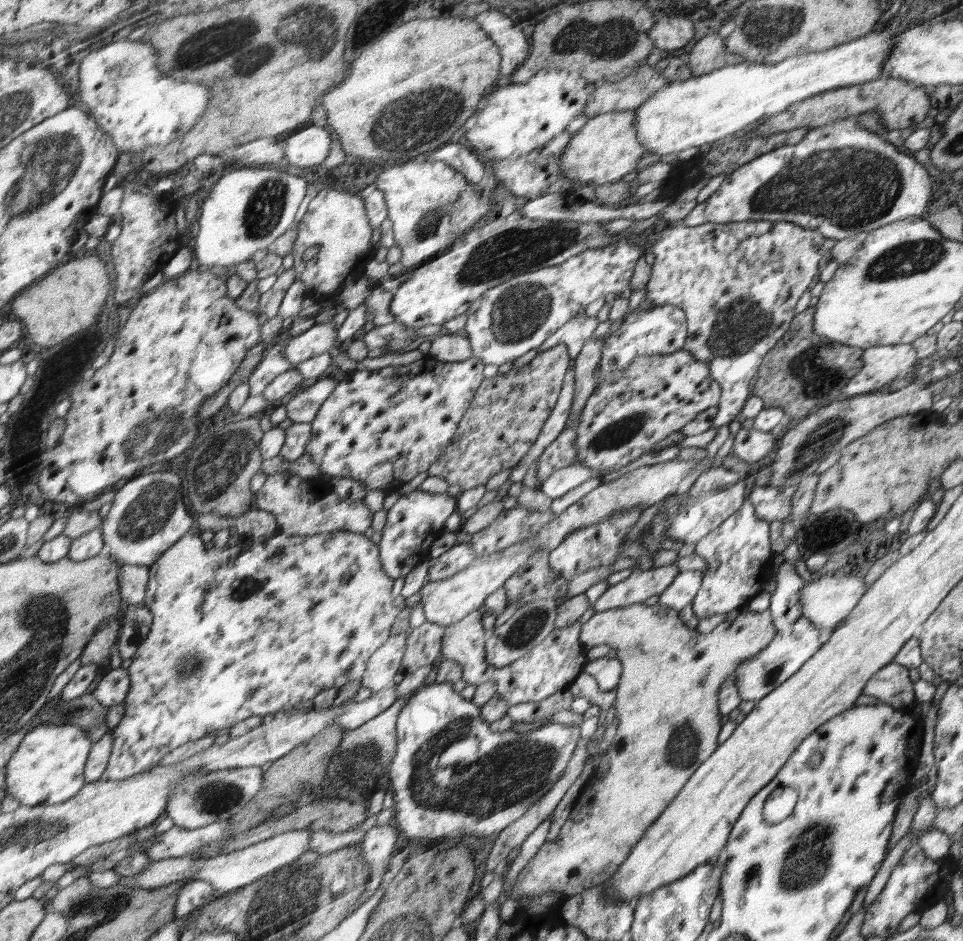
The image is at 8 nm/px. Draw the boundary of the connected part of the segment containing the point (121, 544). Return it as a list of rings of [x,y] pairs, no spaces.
[[[166,468],[139,474],[116,489],[117,497],[103,521],[107,553],[116,561],[141,567],[152,567],[179,540],[193,530],[194,518],[184,501],[182,478]]]

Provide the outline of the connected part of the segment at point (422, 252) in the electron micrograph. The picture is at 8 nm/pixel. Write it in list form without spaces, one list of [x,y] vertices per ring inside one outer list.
[[[422,158],[400,164],[392,162],[384,168],[386,170],[378,172],[374,186],[384,191],[387,217],[392,222],[395,245],[401,250],[399,262],[406,270],[405,276],[416,270],[424,258],[450,242],[456,242],[458,236],[463,236],[476,220],[480,220],[480,216],[495,205],[492,194],[485,200],[481,187],[471,184],[465,174],[444,162],[426,162]]]

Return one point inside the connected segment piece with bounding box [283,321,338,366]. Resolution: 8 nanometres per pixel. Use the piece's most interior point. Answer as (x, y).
(320, 338)

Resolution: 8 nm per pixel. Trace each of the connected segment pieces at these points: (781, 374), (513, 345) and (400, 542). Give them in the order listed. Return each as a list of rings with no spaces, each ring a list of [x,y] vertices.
[[[808,308],[793,319],[790,332],[785,332],[786,340],[766,356],[766,364],[761,364],[762,372],[758,372],[758,380],[754,383],[754,396],[763,400],[764,409],[782,408],[795,422],[822,405],[842,399],[838,396],[844,396],[849,380],[864,368],[864,348],[840,344],[817,335],[813,324],[816,312],[816,308]]]
[[[617,243],[581,252],[562,264],[526,272],[486,291],[486,296],[470,304],[470,312],[465,313],[467,321],[463,330],[467,332],[473,355],[481,357],[485,364],[500,366],[538,348],[594,300],[605,298],[607,294],[620,296],[622,290],[627,290],[634,266],[643,254],[644,249],[634,244]]]
[[[420,488],[408,490],[402,493],[397,502],[387,511],[386,523],[382,531],[381,560],[383,569],[390,577],[404,578],[417,564],[420,564],[429,557],[429,548],[443,532],[446,531],[444,522],[456,512],[457,497],[451,497],[448,492],[443,494],[433,494],[422,491]]]

